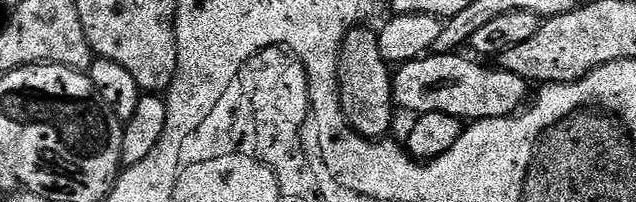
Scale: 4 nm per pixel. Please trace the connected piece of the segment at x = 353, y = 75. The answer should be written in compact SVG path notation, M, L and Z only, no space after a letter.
M363 26L348 31L340 46L338 62L339 98L343 114L353 131L369 140L380 140L387 134L396 113L392 101L392 72L378 48L377 33Z

